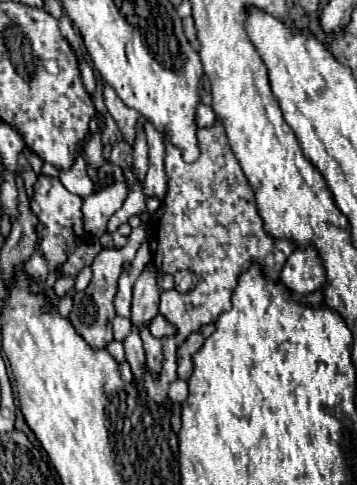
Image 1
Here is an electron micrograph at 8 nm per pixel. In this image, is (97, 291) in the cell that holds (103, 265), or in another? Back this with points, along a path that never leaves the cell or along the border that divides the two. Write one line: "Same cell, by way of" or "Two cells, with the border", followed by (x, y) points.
Same cell, by way of (96, 280)

